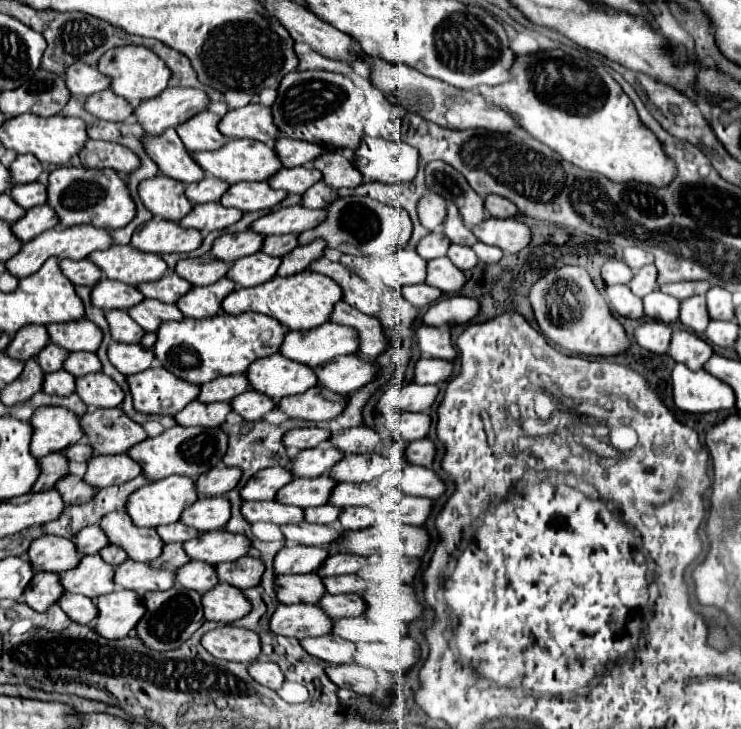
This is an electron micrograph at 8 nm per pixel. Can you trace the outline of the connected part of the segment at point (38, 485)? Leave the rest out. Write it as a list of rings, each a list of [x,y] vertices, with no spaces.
[[[50,453],[42,459],[38,459],[38,465],[42,469],[42,475],[38,475],[38,481],[34,483],[32,491],[44,491],[44,489],[52,489],[52,485],[66,475],[68,471],[68,461],[66,457],[62,457],[62,453]]]

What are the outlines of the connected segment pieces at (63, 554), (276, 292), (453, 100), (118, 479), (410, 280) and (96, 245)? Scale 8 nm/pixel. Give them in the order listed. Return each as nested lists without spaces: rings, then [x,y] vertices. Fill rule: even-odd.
[[[42,535],[30,541],[26,557],[34,571],[50,571],[50,573],[62,573],[66,569],[76,567],[76,563],[80,561],[74,543],[70,539],[56,535]]]
[[[302,271],[290,277],[274,277],[268,283],[250,287],[250,289],[234,289],[224,301],[222,309],[226,313],[244,313],[244,311],[258,311],[264,313],[276,321],[280,321],[288,329],[304,331],[314,329],[328,321],[334,305],[342,299],[342,289],[336,281],[332,281],[326,275],[314,273],[314,271]]]
[[[366,55],[366,65],[370,69],[370,81],[374,87],[378,87],[386,99],[394,105],[406,107],[410,113],[420,115],[426,121],[432,121],[440,127],[448,129],[490,129],[490,131],[510,131],[512,127],[518,127],[518,123],[496,105],[482,101],[482,95],[474,91],[464,91],[452,85],[446,85],[444,81],[436,81],[432,77],[426,77],[418,73],[418,69],[406,67],[406,65],[390,65],[382,59],[370,59]]]
[[[94,455],[86,467],[84,481],[94,489],[120,485],[140,475],[140,467],[126,455]]]
[[[402,247],[400,251],[396,251],[394,255],[388,255],[384,259],[380,275],[382,275],[382,281],[386,281],[386,285],[392,289],[424,283],[426,261],[422,257],[418,257],[418,253],[414,249]]]
[[[74,225],[74,227],[66,227],[66,229],[48,229],[46,233],[42,233],[42,237],[34,237],[34,241],[22,243],[22,253],[18,253],[18,257],[10,257],[10,261],[4,265],[6,265],[6,269],[10,269],[10,273],[14,273],[14,277],[20,279],[20,277],[36,273],[48,257],[84,259],[92,251],[106,249],[110,245],[112,245],[112,239],[110,239],[108,231],[98,229],[94,225]]]

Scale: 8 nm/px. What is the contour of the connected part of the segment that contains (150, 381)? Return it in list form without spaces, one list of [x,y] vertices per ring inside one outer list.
[[[162,367],[128,375],[126,381],[132,393],[132,405],[140,413],[166,413],[172,417],[198,395],[198,385],[182,381]]]

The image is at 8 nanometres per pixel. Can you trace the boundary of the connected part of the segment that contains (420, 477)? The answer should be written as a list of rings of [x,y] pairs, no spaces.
[[[406,463],[402,469],[400,489],[404,495],[418,495],[428,499],[438,499],[446,491],[444,483],[436,477],[432,469],[410,465],[410,463]]]

